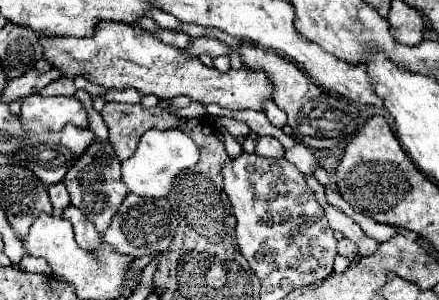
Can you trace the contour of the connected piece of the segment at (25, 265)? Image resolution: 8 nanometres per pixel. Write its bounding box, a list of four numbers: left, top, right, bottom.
[17,255,51,275]

